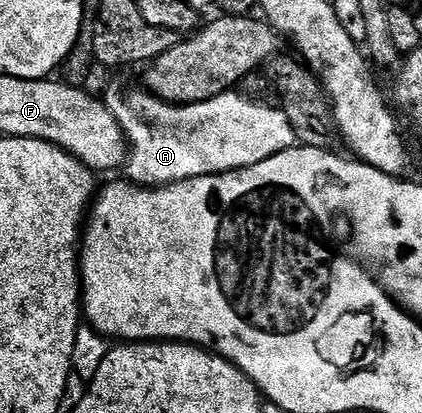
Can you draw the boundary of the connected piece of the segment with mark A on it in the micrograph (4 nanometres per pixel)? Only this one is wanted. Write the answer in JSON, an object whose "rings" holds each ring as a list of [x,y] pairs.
{"rings":[[[112,89],[104,95],[104,102],[126,134],[129,151],[124,171],[130,174],[127,175],[129,182],[140,187],[167,187],[170,183],[182,183],[186,179],[239,171],[260,161],[268,161],[268,157],[286,151],[296,143],[294,126],[290,124],[285,110],[247,99],[241,93],[227,93],[199,103],[165,103],[145,89]]]}

